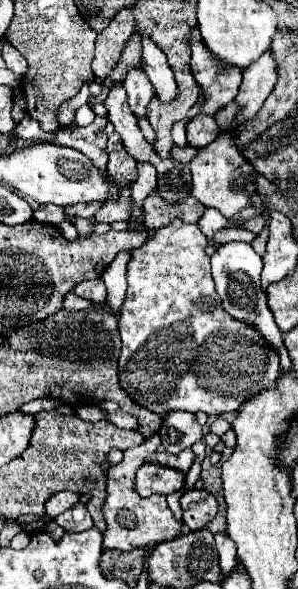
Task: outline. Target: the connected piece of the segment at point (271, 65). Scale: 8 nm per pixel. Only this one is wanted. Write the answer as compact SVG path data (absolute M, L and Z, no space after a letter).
M267 50L259 60L255 60L249 68L243 70L243 82L235 98L241 106L239 114L241 122L257 114L257 110L263 106L275 84L277 84L277 60L273 58L273 52Z

